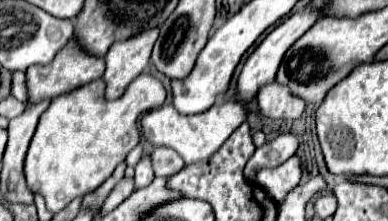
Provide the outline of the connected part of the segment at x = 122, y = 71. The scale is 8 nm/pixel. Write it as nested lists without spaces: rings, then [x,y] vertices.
[[[160,28],[144,30],[142,34],[136,34],[134,38],[114,42],[114,46],[108,50],[106,58],[106,98],[116,100],[124,94],[128,84],[144,72],[144,68],[150,62],[150,50],[158,38]]]

